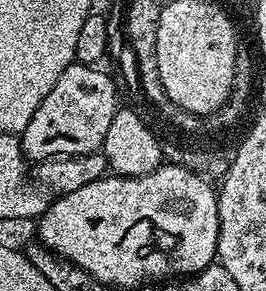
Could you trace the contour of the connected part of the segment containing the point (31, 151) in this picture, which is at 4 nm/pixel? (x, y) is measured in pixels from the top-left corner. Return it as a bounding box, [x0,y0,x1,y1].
[21,62,120,161]

